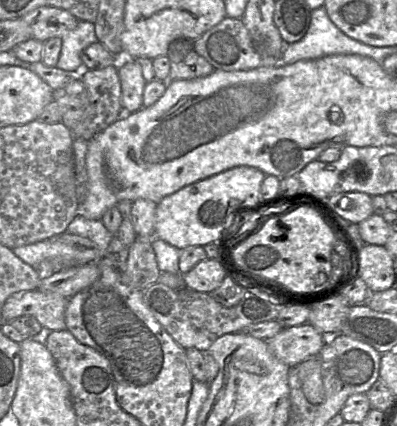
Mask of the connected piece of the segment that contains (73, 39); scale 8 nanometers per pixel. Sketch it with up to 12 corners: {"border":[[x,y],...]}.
{"border":[[79,21],[65,34],[56,67],[83,70],[82,52],[98,41],[95,24]]}

